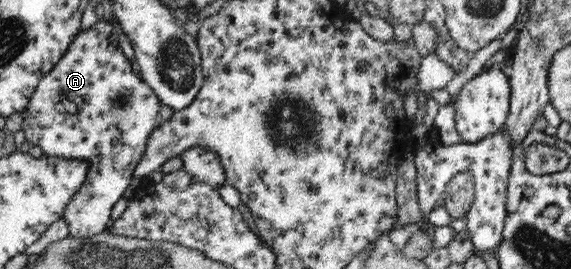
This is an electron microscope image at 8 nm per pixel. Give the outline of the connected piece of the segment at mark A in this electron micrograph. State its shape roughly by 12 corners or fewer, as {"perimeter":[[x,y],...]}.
{"perimeter":[[107,19],[22,112],[30,145],[89,162],[62,214],[106,231],[157,127]]}

